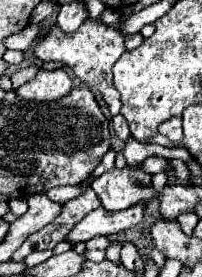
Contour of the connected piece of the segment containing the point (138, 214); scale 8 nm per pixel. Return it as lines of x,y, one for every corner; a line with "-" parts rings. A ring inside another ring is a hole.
135,205
123,211
105,211
99,207
97,211
89,211
67,235
65,241
77,243
77,241
89,241
97,235
111,235
121,233
127,227
137,227
143,223
143,207

